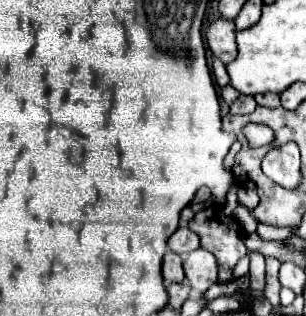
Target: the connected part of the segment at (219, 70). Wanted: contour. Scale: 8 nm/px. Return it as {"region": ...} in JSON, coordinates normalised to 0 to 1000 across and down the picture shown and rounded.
{"region":[[[696,187],[696,237],[703,237],[703,256],[716,275],[735,275],[748,263],[748,244],[742,244],[742,225],[735,225],[735,206],[716,193],[716,187]]]}

